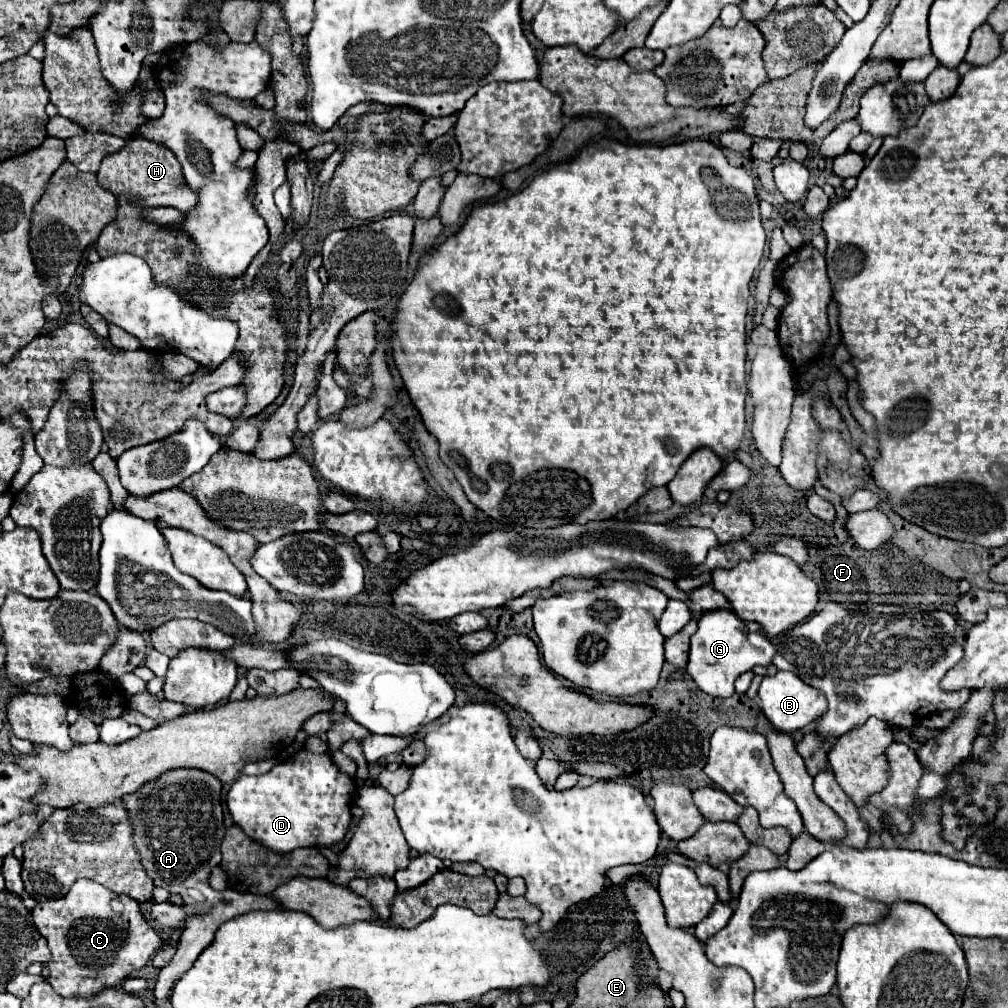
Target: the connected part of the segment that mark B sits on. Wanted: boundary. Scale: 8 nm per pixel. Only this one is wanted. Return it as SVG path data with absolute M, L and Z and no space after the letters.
M776 672L774 676L764 676L762 684L758 688L760 696L760 710L770 720L770 724L784 734L790 734L794 730L804 728L806 724L820 718L820 714L826 708L826 700L822 692L816 692L814 688L808 688L808 684L800 682L798 676L792 672Z

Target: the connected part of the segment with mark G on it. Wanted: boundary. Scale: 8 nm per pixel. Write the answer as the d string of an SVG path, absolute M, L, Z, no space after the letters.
M724 608L724 610L704 612L704 616L698 620L698 630L690 646L690 658L686 670L700 690L704 690L710 696L728 698L736 692L734 682L742 672L752 670L754 666L768 668L772 666L774 656L776 656L776 648L764 634L748 632L744 622L732 610Z

